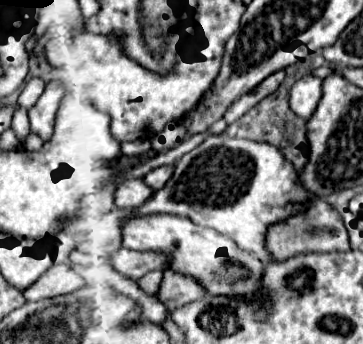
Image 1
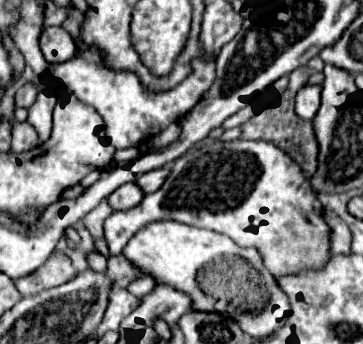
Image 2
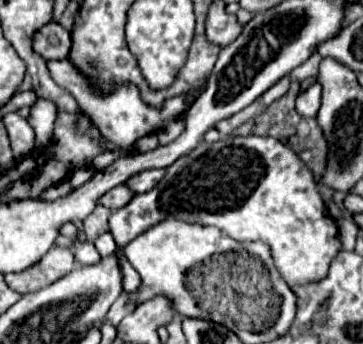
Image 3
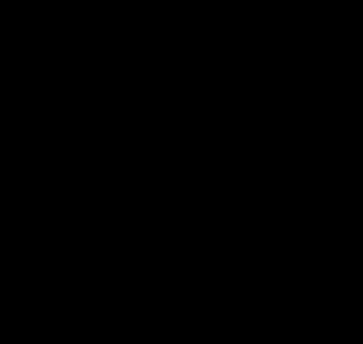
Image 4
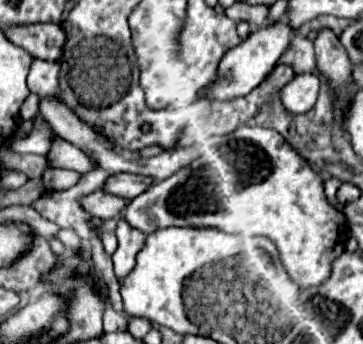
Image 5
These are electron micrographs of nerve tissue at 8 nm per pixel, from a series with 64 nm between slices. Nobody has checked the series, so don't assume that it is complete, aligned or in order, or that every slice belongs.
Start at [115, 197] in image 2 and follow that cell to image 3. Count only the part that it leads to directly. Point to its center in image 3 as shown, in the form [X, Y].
[120, 196]

